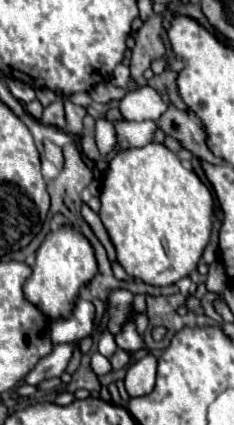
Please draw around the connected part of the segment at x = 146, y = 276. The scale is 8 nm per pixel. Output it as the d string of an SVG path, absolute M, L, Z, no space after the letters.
M150 142L144 148L124 150L114 160L110 160L108 174L102 182L100 202L102 208L98 214L116 248L116 260L132 278L152 286L168 286L196 270L210 240L214 198L208 186L202 184L192 170L182 168L178 156L164 144Z

